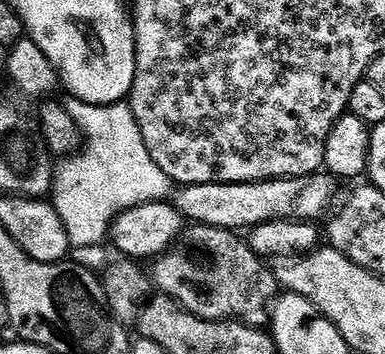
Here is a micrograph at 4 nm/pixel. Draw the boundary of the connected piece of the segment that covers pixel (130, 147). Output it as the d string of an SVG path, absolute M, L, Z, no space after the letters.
M72 96L64 99L63 105L75 122L83 139L79 152L66 157L65 162L56 167L53 176L51 203L57 210L59 218L67 230L67 236L74 247L97 246L108 239L113 221L123 212L148 202L159 202L170 197L175 183L151 160L151 152L147 152L147 144L143 144L143 136L139 132L139 124L135 120L133 110L128 104L96 106Z

